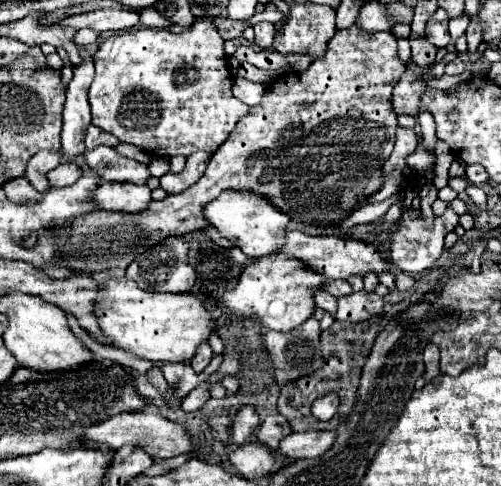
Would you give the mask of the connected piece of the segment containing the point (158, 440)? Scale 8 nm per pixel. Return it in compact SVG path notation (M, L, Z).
M134 412L134 414L116 414L114 418L108 418L106 422L100 422L98 426L92 426L90 430L86 430L86 438L90 438L92 442L98 444L106 444L114 450L122 448L124 444L136 444L140 448L144 448L148 454L152 456L162 456L162 458L172 458L172 456L180 456L184 452L194 450L194 446L190 444L186 430L166 418L160 418L156 414L148 414L148 412Z

